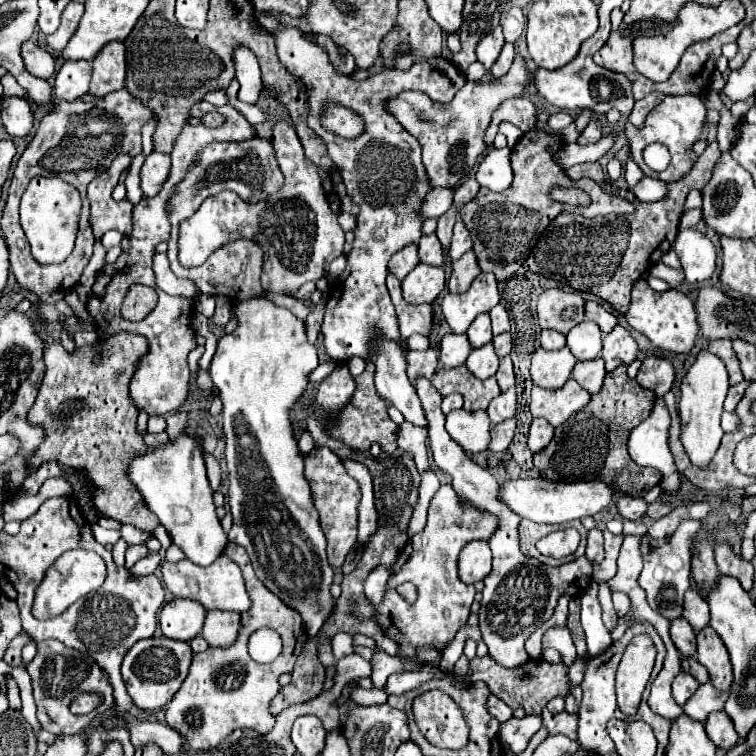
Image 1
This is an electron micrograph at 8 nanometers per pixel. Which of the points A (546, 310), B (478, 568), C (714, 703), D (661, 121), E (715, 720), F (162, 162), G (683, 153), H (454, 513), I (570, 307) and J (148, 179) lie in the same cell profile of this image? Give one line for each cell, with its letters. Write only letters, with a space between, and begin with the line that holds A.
A I
B
C
D G
E
F J
H

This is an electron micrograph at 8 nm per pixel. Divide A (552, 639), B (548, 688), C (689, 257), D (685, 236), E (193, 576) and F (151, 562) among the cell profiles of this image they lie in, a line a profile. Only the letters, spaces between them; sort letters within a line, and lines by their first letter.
A
B
C D
E
F

